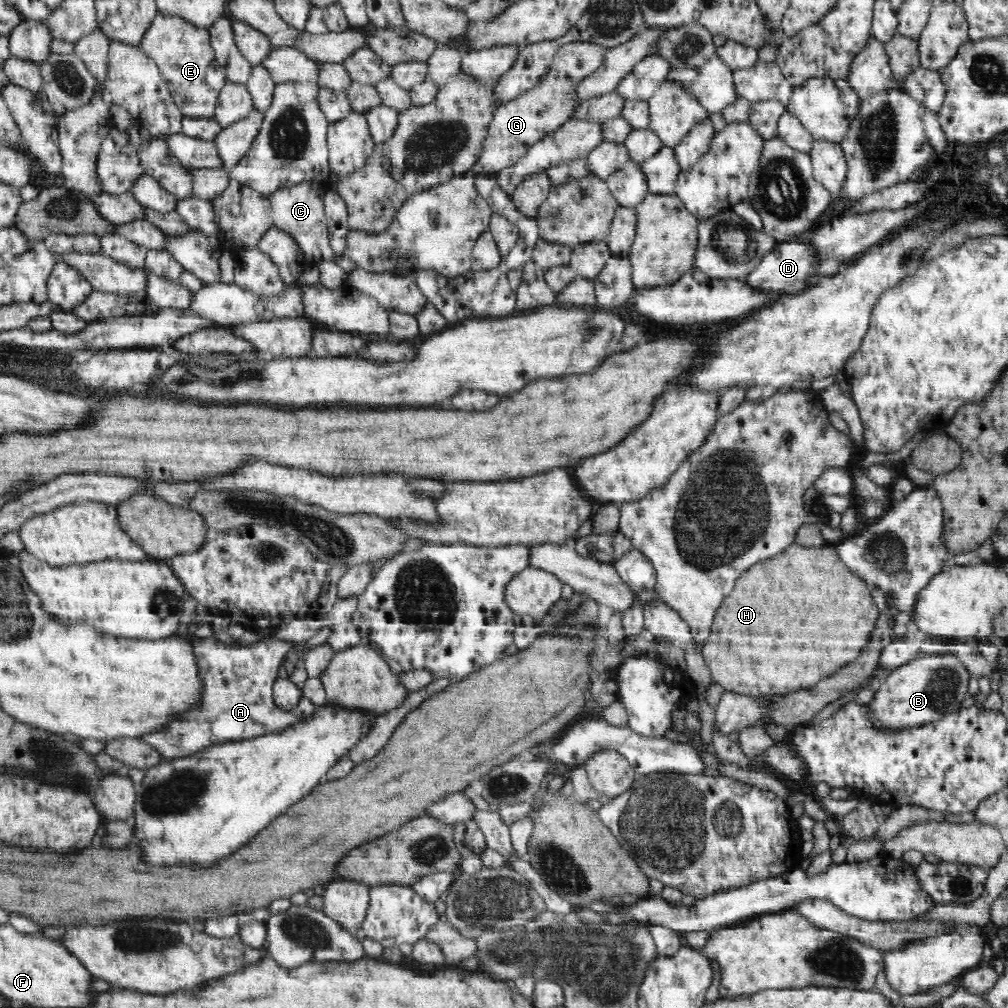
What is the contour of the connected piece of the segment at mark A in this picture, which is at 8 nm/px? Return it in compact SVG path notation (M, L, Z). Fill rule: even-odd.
M195 635L191 638L192 652L195 656L199 677L201 678L203 689L199 700L199 705L185 713L175 716L162 731L149 732L139 736L146 744L152 745L161 752L164 761L184 758L202 751L206 747L217 744L229 743L230 741L254 739L268 734L280 734L288 728L294 728L298 722L310 720L318 710L320 705L314 704L310 699L302 696L300 702L293 710L283 710L273 700L273 685L277 678L280 665L283 664L288 652L296 646L296 642L286 642L277 640L271 636L271 640L258 641L257 643L233 643L227 644L217 639L198 638Z

